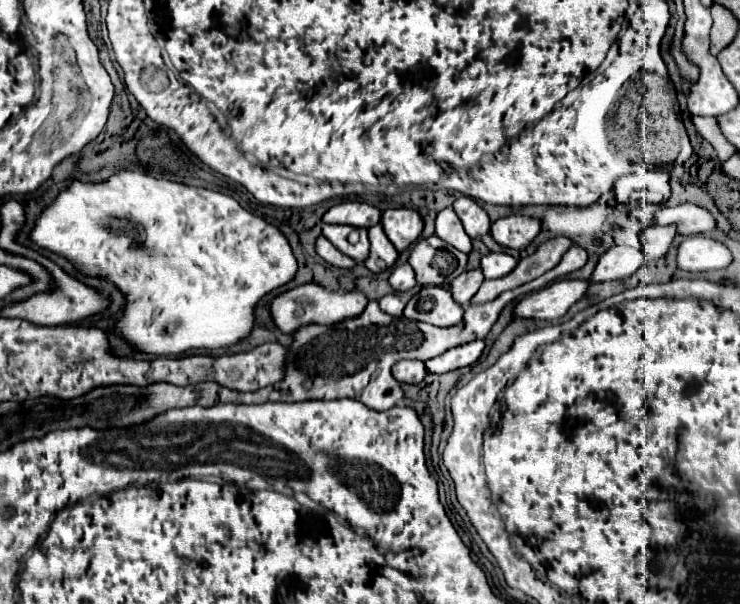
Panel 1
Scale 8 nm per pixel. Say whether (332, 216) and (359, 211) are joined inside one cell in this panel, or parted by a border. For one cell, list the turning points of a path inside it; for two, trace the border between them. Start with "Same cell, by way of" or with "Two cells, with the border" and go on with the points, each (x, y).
Same cell, by way of (343, 211)

